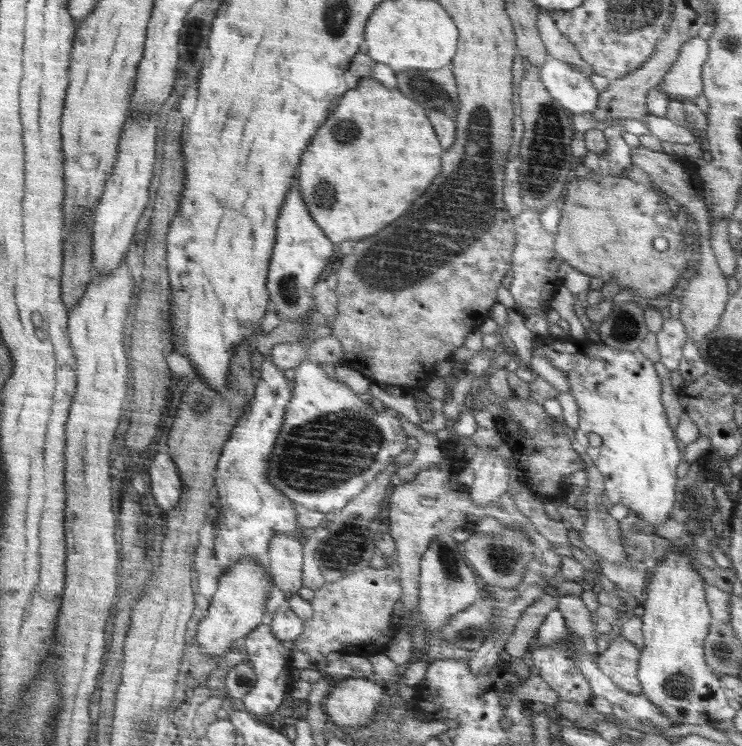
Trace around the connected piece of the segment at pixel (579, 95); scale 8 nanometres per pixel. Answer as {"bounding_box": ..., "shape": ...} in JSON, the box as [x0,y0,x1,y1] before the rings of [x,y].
{"bounding_box":[540,57,599,114],"shape":[[[548,57],[540,71],[545,87],[572,114],[584,114],[597,109],[599,93],[590,77],[578,67]]]}

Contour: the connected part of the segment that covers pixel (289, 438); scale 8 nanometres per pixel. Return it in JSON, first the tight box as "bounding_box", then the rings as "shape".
{"bounding_box":[267,360,407,516],"shape":[[[303,360],[294,367],[294,372],[294,397],[289,401],[285,422],[274,443],[267,479],[300,511],[320,511],[332,516],[406,450],[407,434],[402,430],[399,414],[391,409],[382,410],[382,414],[374,412],[370,403],[358,398],[345,382],[328,376],[319,362]]]}

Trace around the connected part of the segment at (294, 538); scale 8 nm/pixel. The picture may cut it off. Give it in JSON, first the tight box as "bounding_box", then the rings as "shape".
{"bounding_box":[265,532,303,600],"shape":[[[279,532],[265,557],[273,584],[282,590],[286,600],[298,595],[303,587],[303,543],[296,534]]]}

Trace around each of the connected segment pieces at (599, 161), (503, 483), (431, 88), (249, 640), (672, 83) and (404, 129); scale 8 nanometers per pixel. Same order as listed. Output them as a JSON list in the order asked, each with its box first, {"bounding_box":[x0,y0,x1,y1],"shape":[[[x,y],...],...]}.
[{"bounding_box":[582,123,631,176],"shape":[[[620,123],[606,127],[603,133],[608,141],[607,151],[603,154],[587,152],[582,159],[588,172],[601,174],[601,176],[624,176],[627,168],[631,168],[631,148],[622,138],[622,133],[627,131]]]},{"bounding_box":[468,448,510,506],"shape":[[[495,448],[478,449],[473,459],[469,461],[468,467],[475,474],[470,496],[473,503],[478,506],[497,504],[497,500],[508,492],[507,472],[510,466],[498,455],[490,454],[493,449]]]},{"bounding_box":[395,66,458,114],"shape":[[[444,66],[440,70],[418,70],[409,68],[395,73],[397,88],[402,88],[406,96],[414,96],[418,104],[426,104],[426,108],[436,108],[444,114],[454,114],[458,108],[457,86],[452,66]]]},{"bounding_box":[236,621,294,716],"shape":[[[268,621],[262,622],[256,630],[250,632],[241,641],[245,644],[257,679],[250,692],[236,703],[252,716],[257,716],[257,714],[272,714],[272,712],[276,712],[276,708],[284,700],[286,692],[291,692],[292,688],[294,688],[294,680],[289,675],[289,665],[291,665],[292,657],[291,650],[284,647],[282,641],[273,635],[273,629],[270,628]]]},{"bounding_box":[656,36,708,100],"shape":[[[698,36],[687,40],[679,51],[673,67],[656,86],[670,99],[678,97],[695,100],[703,94],[701,70],[708,59],[708,43]]]},{"bounding_box":[298,78,442,244],"shape":[[[360,78],[358,88],[342,96],[334,114],[322,124],[322,132],[314,135],[313,139],[314,144],[309,144],[310,152],[306,152],[306,160],[301,160],[298,187],[310,215],[334,244],[362,240],[380,232],[384,226],[400,218],[410,204],[426,192],[440,172],[442,148],[424,110],[398,90],[388,90],[370,78]]]}]

